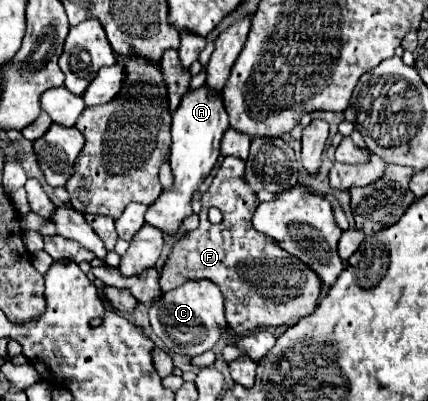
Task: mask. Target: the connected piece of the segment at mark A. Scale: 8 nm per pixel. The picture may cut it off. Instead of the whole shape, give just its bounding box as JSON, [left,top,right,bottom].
[145,86,229,236]

